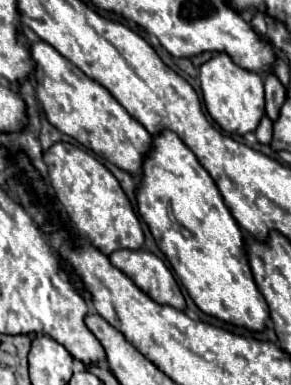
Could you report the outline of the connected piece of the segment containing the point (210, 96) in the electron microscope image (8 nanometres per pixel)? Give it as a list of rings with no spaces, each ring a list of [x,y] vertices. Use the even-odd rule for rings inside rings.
[[[215,53],[207,63],[201,65],[199,81],[201,81],[207,113],[225,133],[243,137],[245,133],[251,133],[257,129],[257,125],[265,115],[265,91],[263,91],[261,75],[245,71],[243,67],[237,67],[231,61],[231,57],[225,53]]]

